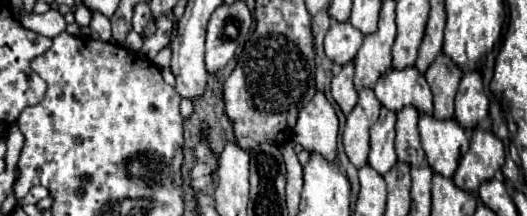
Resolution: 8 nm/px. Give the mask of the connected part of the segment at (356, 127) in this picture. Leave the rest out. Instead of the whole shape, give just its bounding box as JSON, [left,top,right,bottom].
[342,88,380,168]

